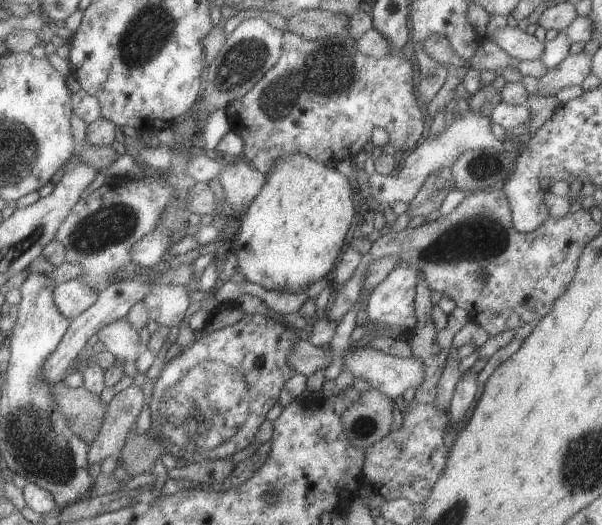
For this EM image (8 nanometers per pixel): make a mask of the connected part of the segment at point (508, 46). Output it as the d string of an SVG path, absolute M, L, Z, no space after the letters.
M505 26L503 29L492 33L490 41L499 45L510 58L518 60L541 59L544 50L544 43L536 37L526 34L517 27Z

